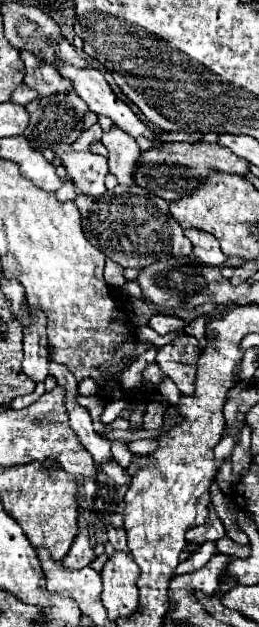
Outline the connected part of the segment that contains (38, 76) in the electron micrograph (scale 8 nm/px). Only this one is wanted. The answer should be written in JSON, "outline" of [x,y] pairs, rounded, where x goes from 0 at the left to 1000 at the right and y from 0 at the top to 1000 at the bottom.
{"outline":[[[81,81],[81,94],[104,107],[97,136],[135,142],[151,148],[151,155],[189,155],[212,148],[282,145],[282,132],[266,132],[266,126],[243,126],[197,104],[143,94],[112,81]]]}

